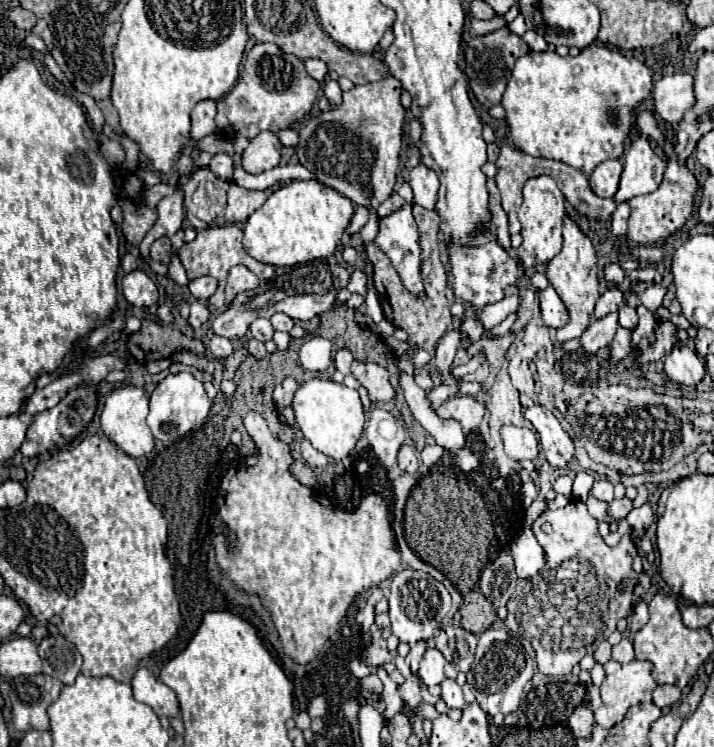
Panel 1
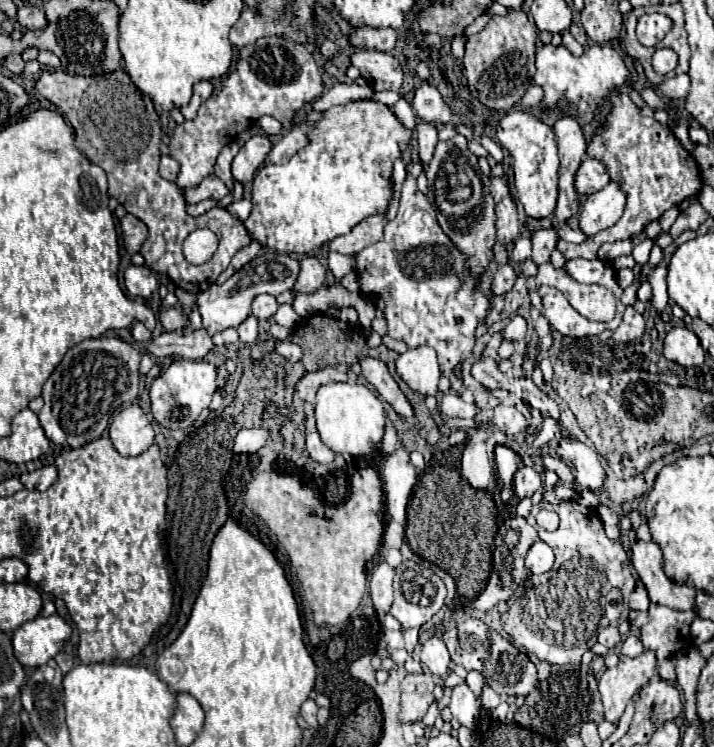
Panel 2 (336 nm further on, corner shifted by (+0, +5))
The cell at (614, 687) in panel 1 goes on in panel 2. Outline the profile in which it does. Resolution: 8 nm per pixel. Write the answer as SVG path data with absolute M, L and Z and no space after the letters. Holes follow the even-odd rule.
M644 651L636 659L620 655L620 663L612 669L606 669L598 681L606 721L618 723L634 693L656 675L658 669L654 651Z

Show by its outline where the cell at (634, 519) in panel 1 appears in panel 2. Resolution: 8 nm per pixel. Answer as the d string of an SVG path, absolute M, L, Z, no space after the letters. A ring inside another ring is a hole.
M638 541L632 547L632 565L648 589L650 601L676 611L696 611L696 589L678 585L662 571L662 551L654 541Z

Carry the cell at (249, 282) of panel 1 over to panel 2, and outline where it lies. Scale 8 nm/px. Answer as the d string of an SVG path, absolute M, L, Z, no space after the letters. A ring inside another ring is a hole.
M252 241L250 245L246 245L246 247L242 247L234 257L232 257L232 263L224 270L218 279L216 280L216 284L222 285L228 278L230 278L242 265L246 265L246 263L250 263L256 255L258 255L258 251L260 251L260 243L258 241Z

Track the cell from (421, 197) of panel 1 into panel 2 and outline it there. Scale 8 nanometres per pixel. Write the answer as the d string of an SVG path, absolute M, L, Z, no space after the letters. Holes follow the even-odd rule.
M418 121L416 123L416 137L418 137L418 151L420 151L422 163L430 163L430 155L434 153L434 147L438 143L436 125Z

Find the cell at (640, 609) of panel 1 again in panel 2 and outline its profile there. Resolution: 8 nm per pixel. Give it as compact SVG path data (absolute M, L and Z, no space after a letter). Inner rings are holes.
M642 581L636 583L636 589L630 593L629 607L630 609L640 609L640 611L648 611L648 605L650 605L650 599L648 599L648 591L644 587Z

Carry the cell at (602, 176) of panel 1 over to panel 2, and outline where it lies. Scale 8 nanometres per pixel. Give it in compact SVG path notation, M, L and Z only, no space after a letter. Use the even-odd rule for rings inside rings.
M584 159L576 171L574 177L574 189L578 195L592 195L606 187L610 183L610 177L606 173L606 167L598 159Z

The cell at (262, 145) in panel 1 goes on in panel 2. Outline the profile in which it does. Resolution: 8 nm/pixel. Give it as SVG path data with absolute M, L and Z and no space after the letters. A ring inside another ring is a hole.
M264 135L250 137L238 151L238 155L232 161L232 177L240 183L250 183L254 179L254 173L264 163L268 151L272 149L270 141Z

